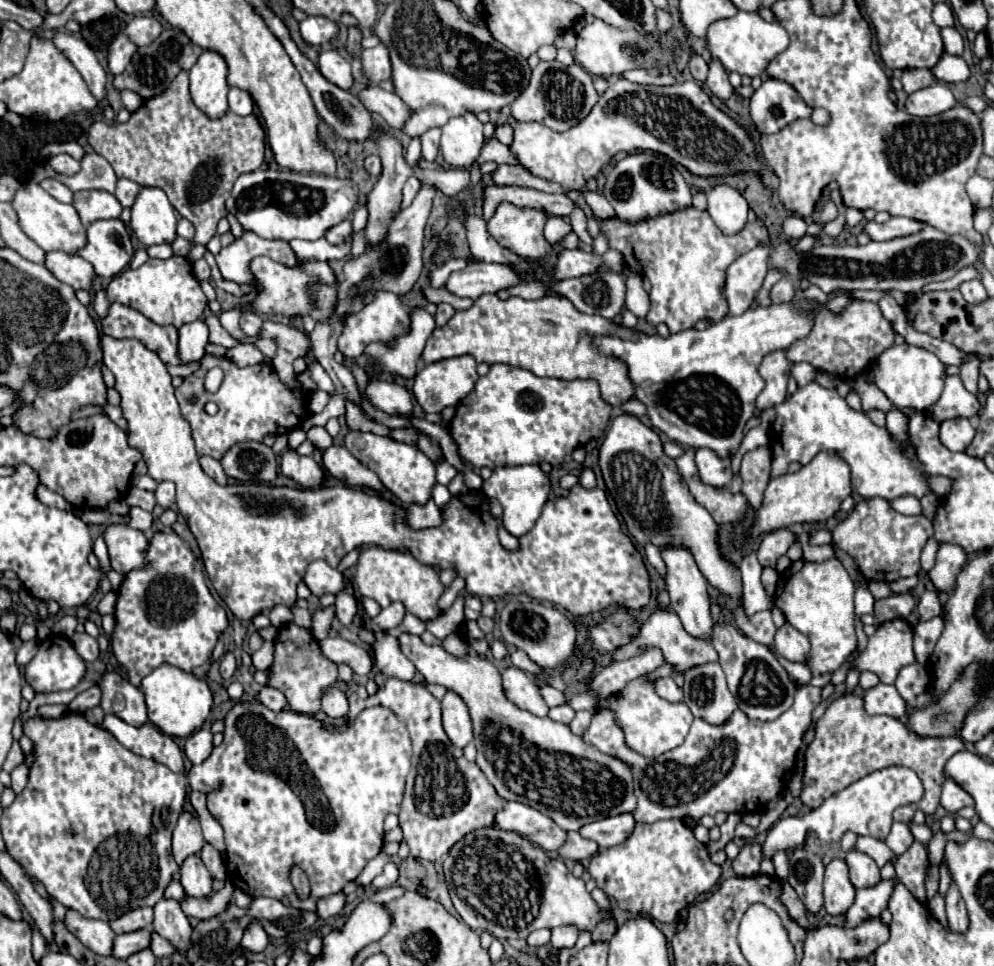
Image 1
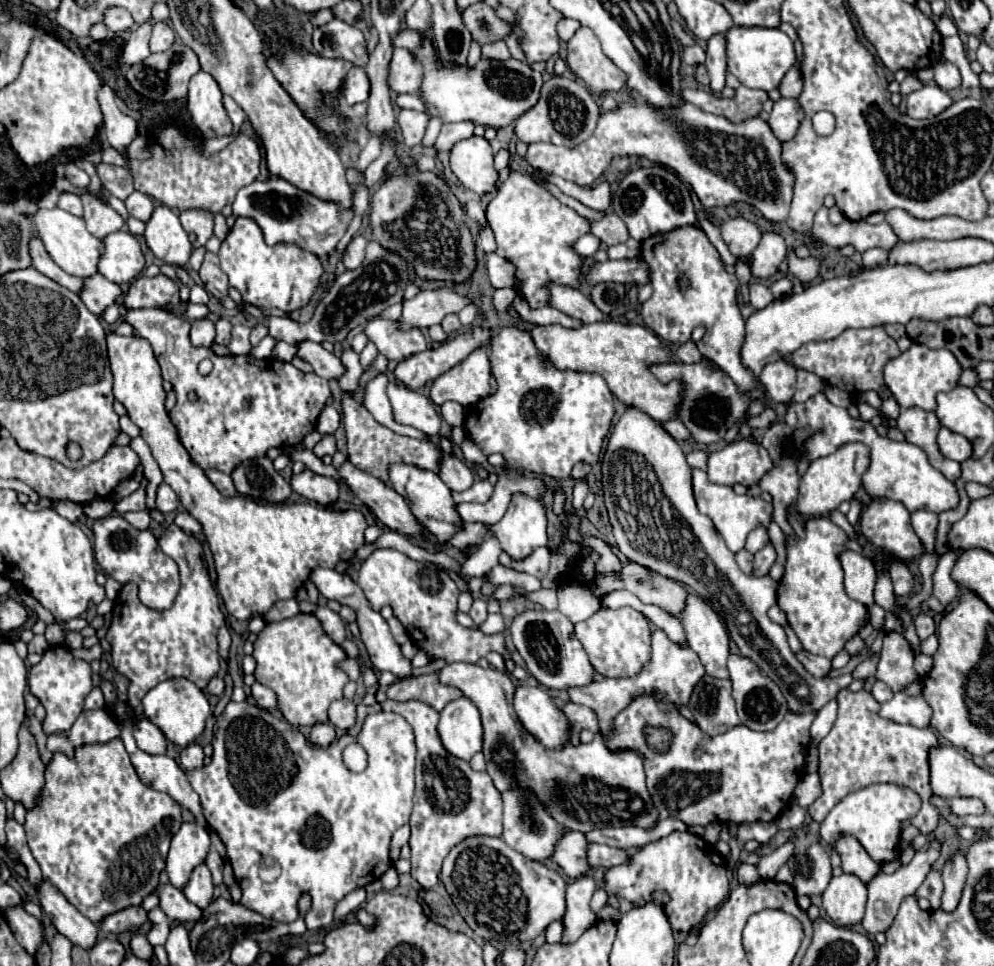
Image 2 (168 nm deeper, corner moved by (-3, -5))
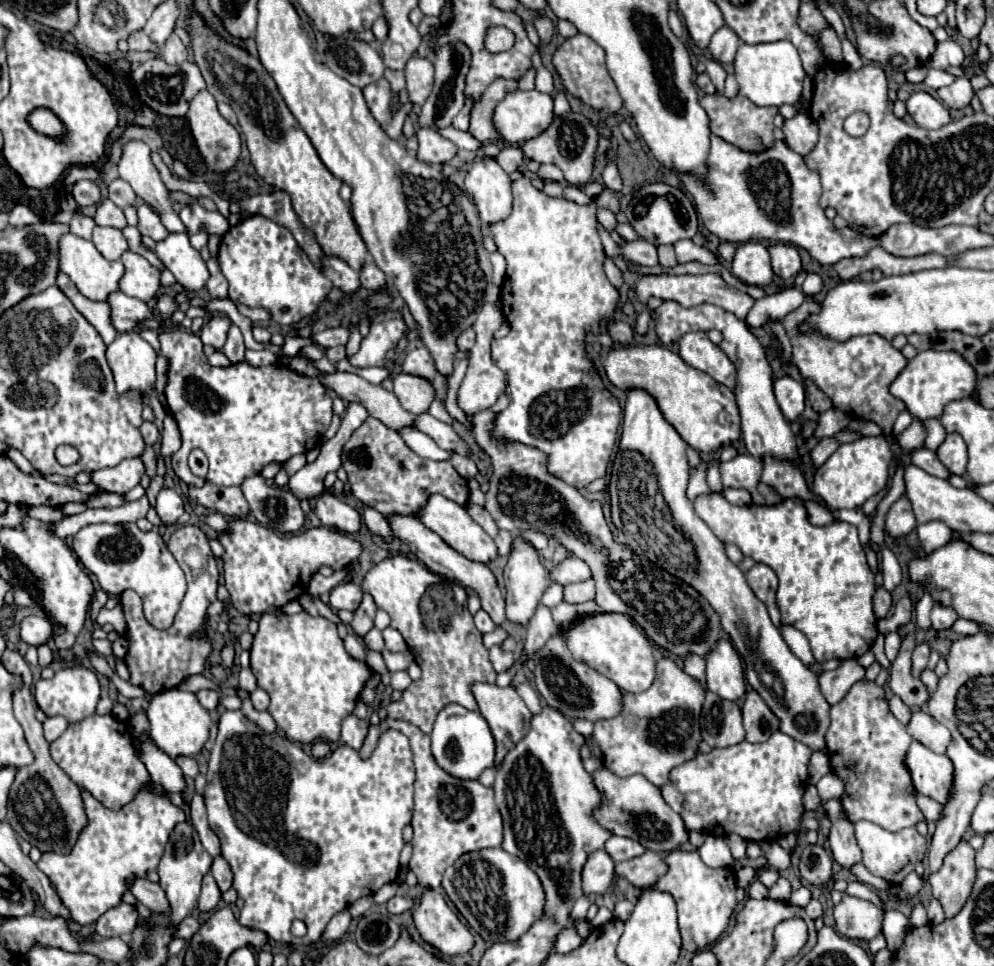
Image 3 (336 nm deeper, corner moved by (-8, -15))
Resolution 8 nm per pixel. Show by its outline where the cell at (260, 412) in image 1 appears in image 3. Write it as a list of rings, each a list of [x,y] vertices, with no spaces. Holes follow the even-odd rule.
[[[178,330],[162,332],[160,344],[162,344],[162,354],[170,362],[168,384],[164,394],[170,406],[170,414],[176,420],[182,434],[182,446],[172,456],[172,470],[188,486],[202,486],[204,482],[216,486],[240,486],[244,478],[258,474],[270,462],[282,464],[296,454],[306,454],[308,450],[318,446],[322,434],[330,426],[332,398],[318,378],[298,374],[284,364],[254,368],[248,362],[240,362],[226,366],[226,370],[214,368],[208,364],[202,352],[202,340],[196,334],[188,334],[188,332],[178,332]],[[194,448],[200,448],[210,462],[206,478],[192,474],[188,468],[188,454]]]

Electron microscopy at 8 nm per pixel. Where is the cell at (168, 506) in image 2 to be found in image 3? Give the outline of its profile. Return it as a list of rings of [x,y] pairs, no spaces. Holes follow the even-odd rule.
[[[166,488],[166,490],[160,490],[160,494],[156,496],[154,508],[156,508],[162,524],[172,526],[184,514],[184,500],[174,488]]]

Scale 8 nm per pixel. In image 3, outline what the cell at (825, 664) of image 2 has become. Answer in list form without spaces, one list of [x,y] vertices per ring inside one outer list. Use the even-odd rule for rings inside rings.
[[[844,660],[836,670],[820,674],[820,690],[830,706],[838,704],[854,682],[864,678],[864,668],[856,660]]]

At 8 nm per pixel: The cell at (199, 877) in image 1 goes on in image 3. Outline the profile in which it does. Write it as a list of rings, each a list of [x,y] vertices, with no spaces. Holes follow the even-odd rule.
[[[206,874],[202,878],[202,892],[200,892],[200,900],[198,900],[200,912],[212,912],[218,906],[220,896],[222,894],[220,894],[220,890],[216,886],[216,880],[210,874]]]

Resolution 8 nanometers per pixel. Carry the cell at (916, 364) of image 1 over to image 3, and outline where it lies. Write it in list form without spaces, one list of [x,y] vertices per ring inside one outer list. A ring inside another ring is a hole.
[[[924,350],[914,360],[910,360],[908,366],[898,374],[898,378],[890,386],[890,392],[892,396],[900,398],[906,404],[906,408],[914,418],[930,420],[930,418],[940,418],[946,404],[970,398],[972,392],[976,390],[976,384],[978,384],[976,370],[958,352]]]

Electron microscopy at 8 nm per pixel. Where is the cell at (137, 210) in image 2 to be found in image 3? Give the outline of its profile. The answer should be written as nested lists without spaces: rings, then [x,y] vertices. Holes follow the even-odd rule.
[[[142,204],[142,206],[138,206],[136,208],[136,214],[138,214],[138,218],[140,218],[140,224],[138,224],[138,228],[140,228],[140,232],[144,234],[144,236],[150,236],[152,240],[164,240],[166,236],[168,236],[168,230],[160,224],[160,218],[156,216],[156,212],[148,206],[148,204]]]

